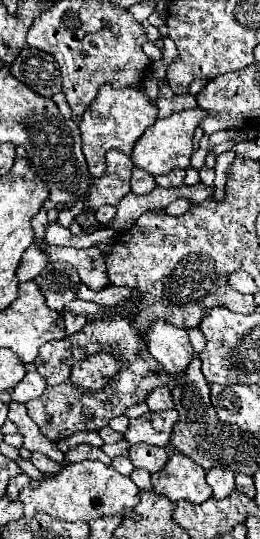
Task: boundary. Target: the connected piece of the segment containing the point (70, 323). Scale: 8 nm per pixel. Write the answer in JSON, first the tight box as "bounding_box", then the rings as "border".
{"bounding_box":[63,312,87,334],"border":[[[65,312],[63,318],[65,318],[65,328],[67,328],[69,334],[81,330],[81,328],[85,326],[85,322],[87,322],[87,318],[85,318],[83,314],[71,314],[71,312]]]}

